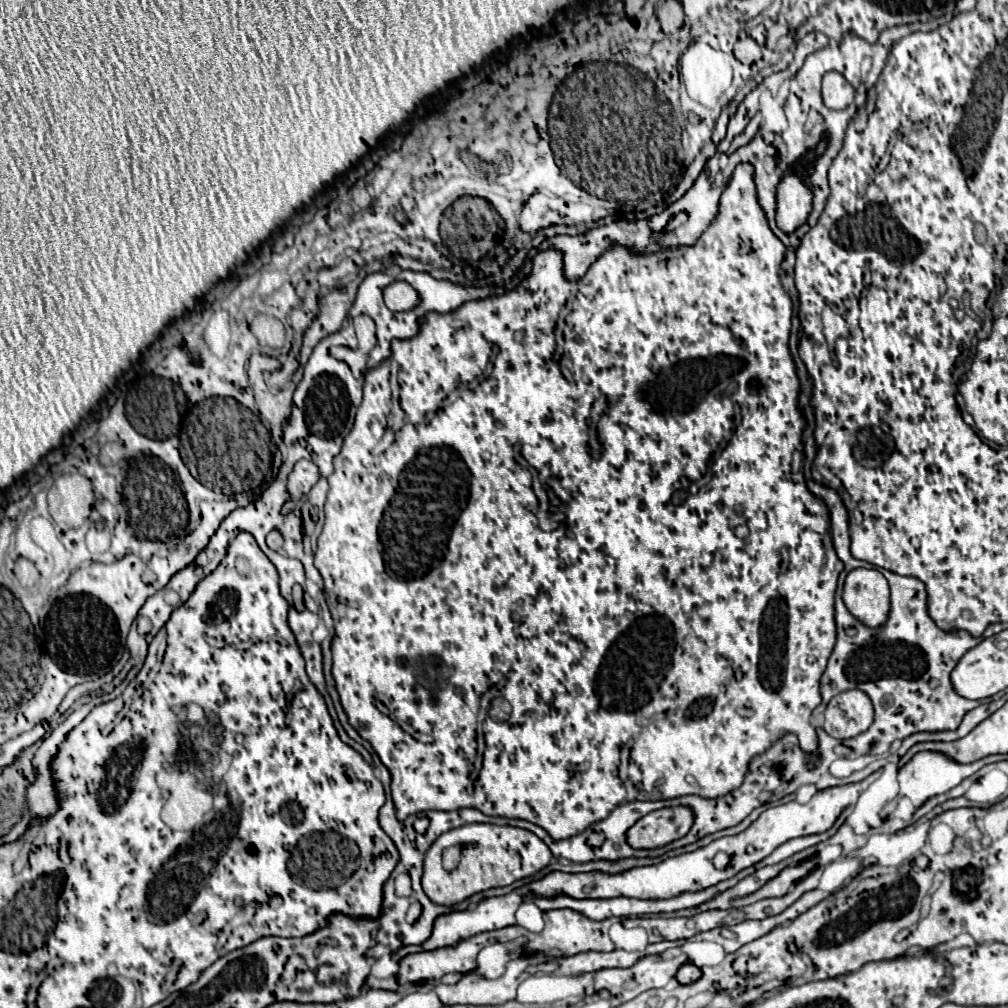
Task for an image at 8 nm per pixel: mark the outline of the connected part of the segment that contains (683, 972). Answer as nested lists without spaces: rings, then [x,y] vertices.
[[[684,964],[684,966],[680,966],[680,970],[678,970],[678,974],[676,974],[676,978],[678,978],[680,984],[692,984],[692,982],[696,982],[700,976],[702,976],[702,972],[700,972],[700,968],[694,966],[694,964]]]

